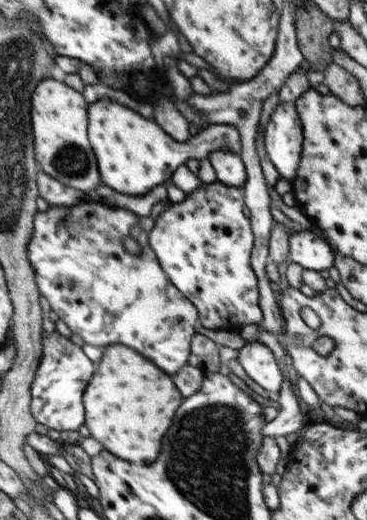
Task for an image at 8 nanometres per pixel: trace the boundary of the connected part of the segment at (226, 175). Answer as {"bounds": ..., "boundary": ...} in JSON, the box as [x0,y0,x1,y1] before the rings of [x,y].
{"bounds":[207,149,248,189],"boundary":[[[219,149],[210,152],[207,158],[216,170],[219,182],[243,189],[248,174],[240,153]]]}

